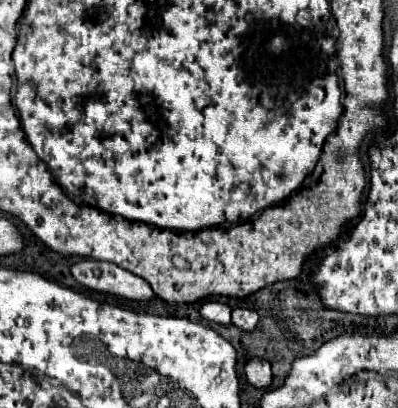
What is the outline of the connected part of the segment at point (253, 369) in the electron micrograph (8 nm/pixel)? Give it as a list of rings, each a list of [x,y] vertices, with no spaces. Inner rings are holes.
[[[252,358],[248,360],[246,368],[246,378],[254,388],[262,388],[266,390],[272,384],[272,370],[270,370],[270,362],[262,360],[262,358]]]

